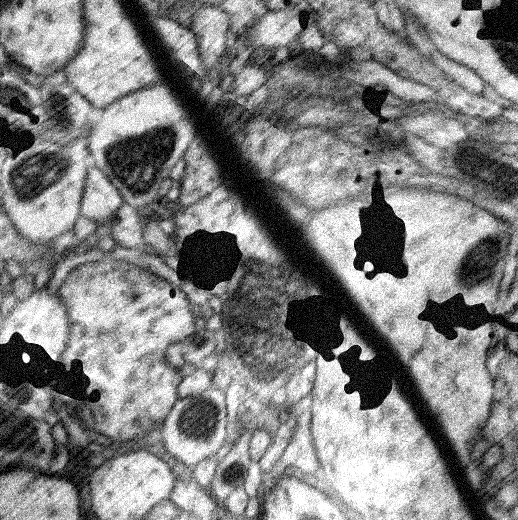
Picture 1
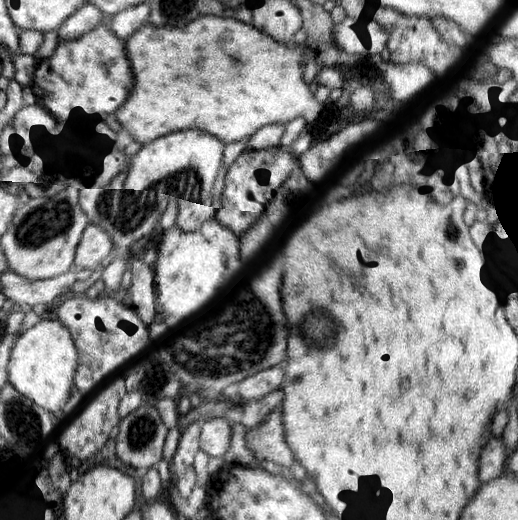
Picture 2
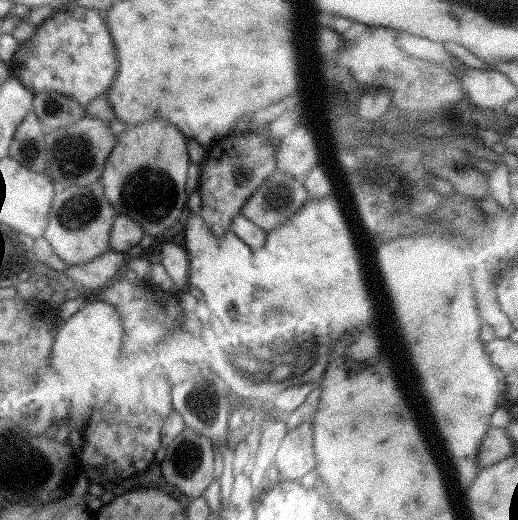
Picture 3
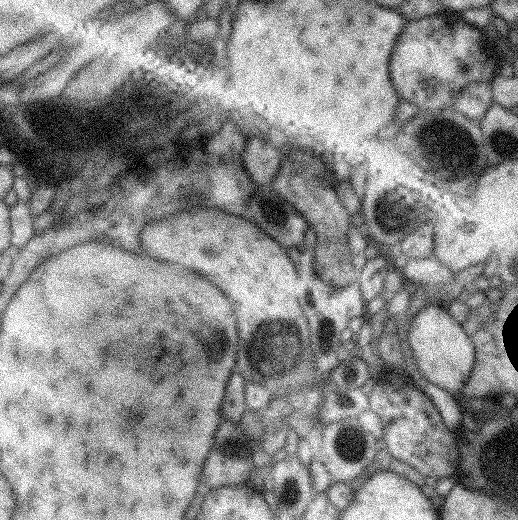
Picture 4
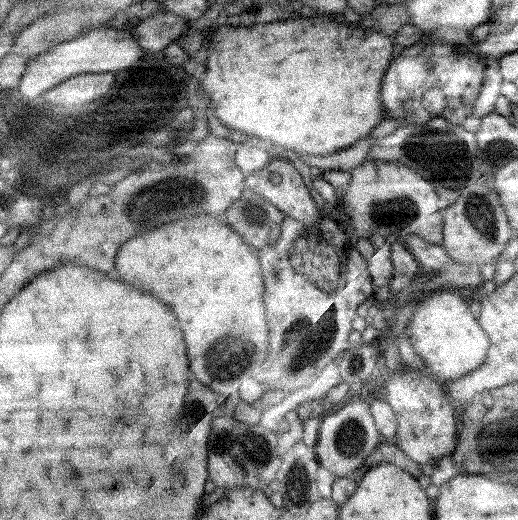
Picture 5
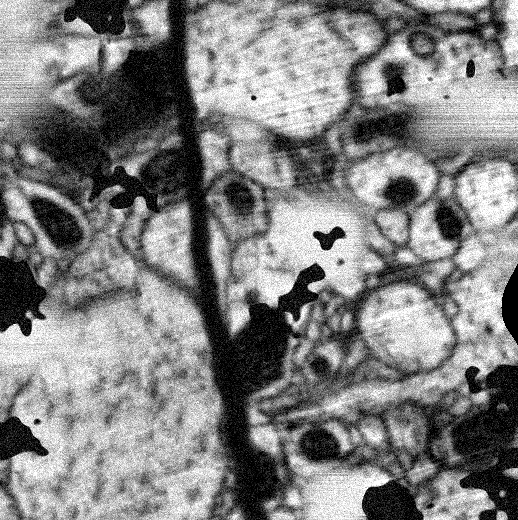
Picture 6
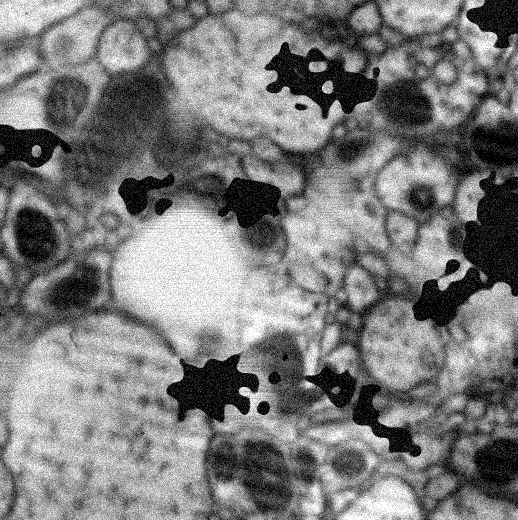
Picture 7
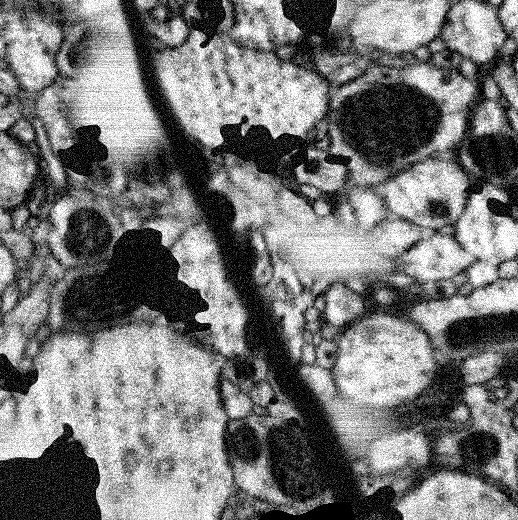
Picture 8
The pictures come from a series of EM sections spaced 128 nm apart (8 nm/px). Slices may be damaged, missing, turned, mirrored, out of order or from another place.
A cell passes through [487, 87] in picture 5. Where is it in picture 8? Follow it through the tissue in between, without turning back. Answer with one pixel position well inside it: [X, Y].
[473, 30]

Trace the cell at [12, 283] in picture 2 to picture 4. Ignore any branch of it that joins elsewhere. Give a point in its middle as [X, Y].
[427, 270]

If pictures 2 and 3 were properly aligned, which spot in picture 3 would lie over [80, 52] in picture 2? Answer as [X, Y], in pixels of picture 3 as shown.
[58, 23]

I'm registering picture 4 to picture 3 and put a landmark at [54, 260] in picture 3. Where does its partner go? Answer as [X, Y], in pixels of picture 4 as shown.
[486, 260]

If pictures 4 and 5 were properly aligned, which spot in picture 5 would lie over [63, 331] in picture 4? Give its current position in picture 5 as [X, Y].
[49, 341]

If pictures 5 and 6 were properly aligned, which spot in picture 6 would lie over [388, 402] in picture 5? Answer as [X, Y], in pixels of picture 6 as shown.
[360, 400]

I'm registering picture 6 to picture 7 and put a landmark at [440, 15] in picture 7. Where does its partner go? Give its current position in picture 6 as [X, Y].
[461, 3]

